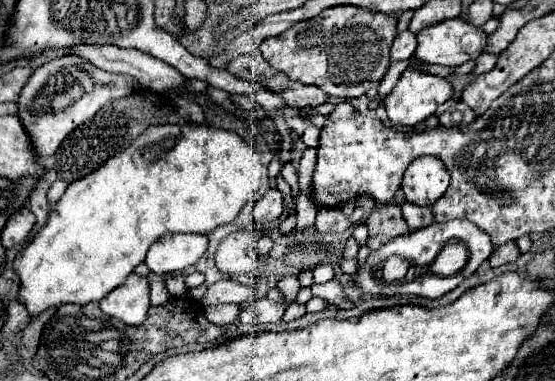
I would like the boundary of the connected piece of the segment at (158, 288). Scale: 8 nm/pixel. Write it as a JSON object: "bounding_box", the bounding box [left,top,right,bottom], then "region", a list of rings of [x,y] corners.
{"bounding_box":[151,281,169,307],"region":[[[157,281],[157,283],[151,283],[151,305],[157,307],[157,305],[163,305],[167,303],[169,295],[167,295],[167,289],[163,285],[163,281]]]}

